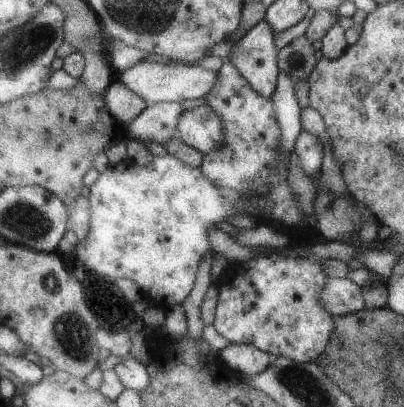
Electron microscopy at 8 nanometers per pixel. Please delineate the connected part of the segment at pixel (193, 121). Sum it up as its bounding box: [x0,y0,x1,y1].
[178,104,224,155]

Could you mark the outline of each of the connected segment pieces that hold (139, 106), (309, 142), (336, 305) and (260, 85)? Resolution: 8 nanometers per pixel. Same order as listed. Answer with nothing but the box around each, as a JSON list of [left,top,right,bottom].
[[104,80,147,127],[294,130,324,180],[320,277,365,316],[228,18,278,98]]

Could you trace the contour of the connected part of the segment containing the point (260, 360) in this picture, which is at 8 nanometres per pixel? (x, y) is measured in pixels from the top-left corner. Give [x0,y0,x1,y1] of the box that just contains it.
[219,343,275,376]

